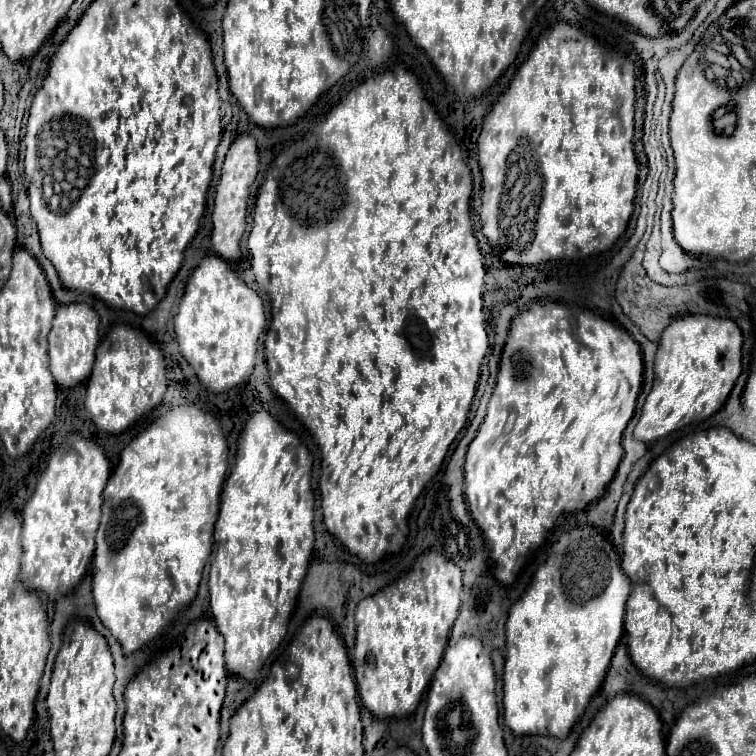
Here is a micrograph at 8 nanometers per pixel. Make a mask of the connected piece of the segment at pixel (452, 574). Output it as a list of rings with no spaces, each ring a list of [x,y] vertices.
[[[428,550],[398,582],[394,582],[390,588],[382,588],[374,596],[364,598],[356,606],[356,646],[352,666],[362,706],[374,718],[404,718],[414,714],[442,660],[444,648],[450,638],[450,628],[458,616],[460,592],[462,570],[452,560],[446,560],[442,552]]]

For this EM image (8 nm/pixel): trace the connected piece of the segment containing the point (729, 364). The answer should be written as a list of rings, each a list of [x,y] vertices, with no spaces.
[[[708,316],[674,318],[660,336],[654,360],[654,386],[642,408],[634,438],[654,442],[686,424],[706,420],[728,400],[738,376],[742,332],[732,320]]]

